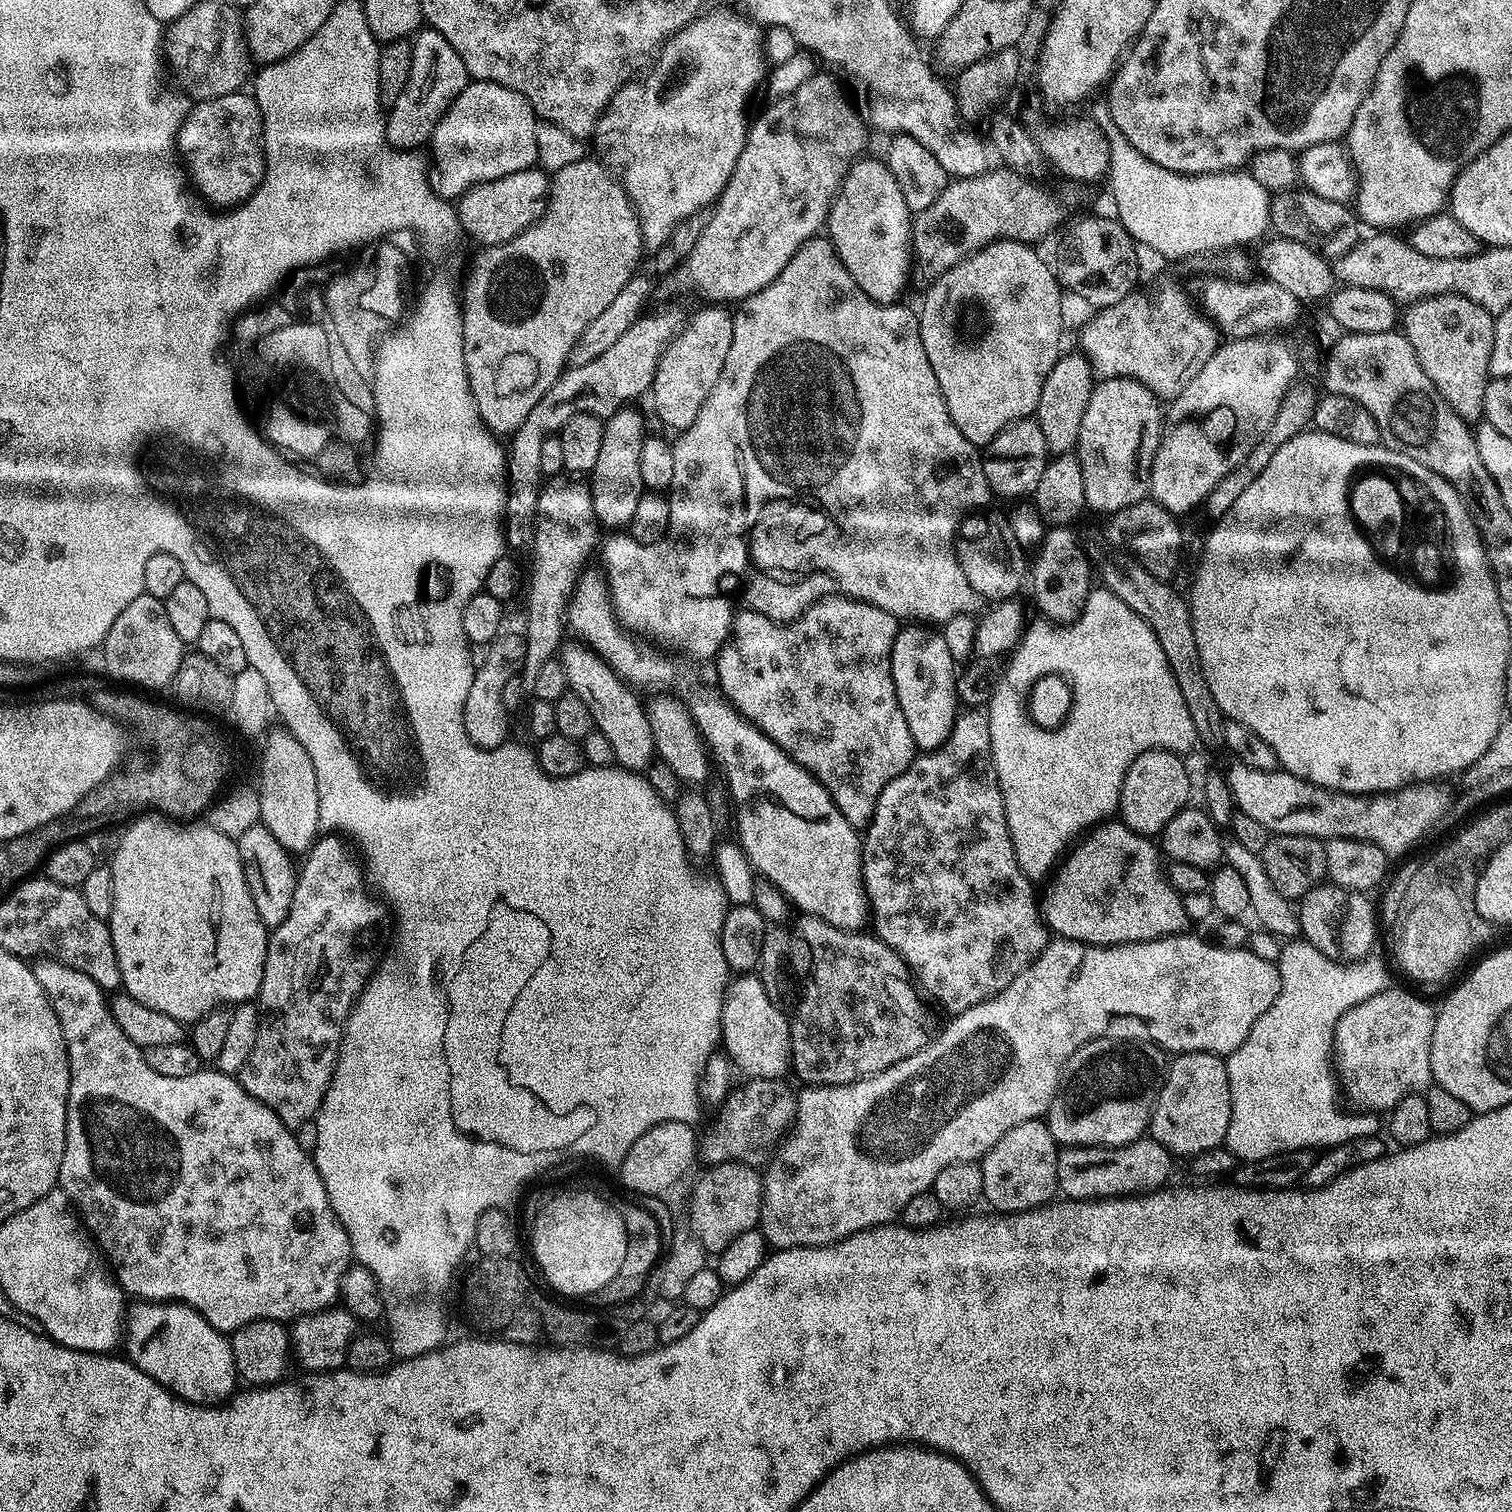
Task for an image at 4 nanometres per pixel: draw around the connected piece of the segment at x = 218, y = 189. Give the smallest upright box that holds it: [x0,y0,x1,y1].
[176,90,264,206]

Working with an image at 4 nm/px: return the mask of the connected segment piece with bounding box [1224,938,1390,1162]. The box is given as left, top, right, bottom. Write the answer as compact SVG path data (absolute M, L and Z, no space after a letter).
M1303 938L1293 939L1284 946L1278 959L1278 998L1274 998L1270 1010L1254 1022L1246 1042L1242 1042L1242 1046L1238 1046L1226 1060L1230 1082L1230 1126L1224 1144L1240 1162L1270 1158L1283 1152L1332 1148L1354 1138L1377 1135L1382 1128L1381 1117L1380 1120L1376 1117L1379 1115L1368 1110L1347 1112L1340 1105L1342 1092L1334 1067L1334 1037L1338 1018L1342 1018L1346 1010L1389 987L1387 966L1373 958L1359 962L1332 960Z

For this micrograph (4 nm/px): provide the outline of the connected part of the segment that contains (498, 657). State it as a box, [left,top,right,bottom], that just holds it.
[463,634,525,751]

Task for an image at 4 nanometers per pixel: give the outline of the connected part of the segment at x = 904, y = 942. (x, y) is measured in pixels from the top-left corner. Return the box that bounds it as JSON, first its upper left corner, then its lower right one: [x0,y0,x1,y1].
[862,710,1050,1014]

